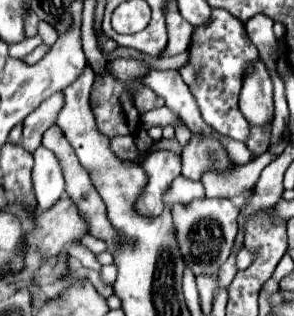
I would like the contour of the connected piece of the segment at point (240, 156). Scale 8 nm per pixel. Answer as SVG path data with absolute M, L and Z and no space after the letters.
M230 137L226 141L226 149L230 151L228 155L232 157L232 161L236 161L238 165L246 165L246 163L250 163L254 159L254 155L250 155L250 151L246 149L244 143L238 143L238 141L230 139Z

